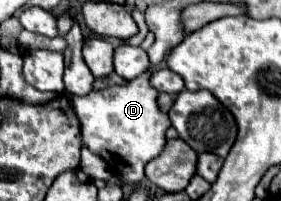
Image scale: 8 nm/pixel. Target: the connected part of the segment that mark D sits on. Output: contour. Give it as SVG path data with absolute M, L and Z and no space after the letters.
M150 69L128 81L126 85L106 87L102 91L92 91L84 97L74 97L70 93L62 93L70 97L74 111L80 119L82 127L82 143L100 155L110 167L112 173L124 175L128 185L138 185L144 179L144 165L154 159L164 143L166 143L166 129L170 127L168 115L158 111L156 97L158 91L148 83Z

